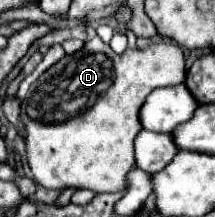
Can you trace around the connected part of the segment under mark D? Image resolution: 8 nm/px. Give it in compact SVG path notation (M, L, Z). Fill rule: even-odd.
M95 36L93 40L87 40L85 46L79 52L75 52L73 56L63 56L55 66L51 66L45 74L41 74L41 78L33 84L35 92L27 100L21 102L21 122L27 128L25 144L27 144L27 158L29 158L29 166L31 166L31 172L33 172L33 180L39 186L53 188L53 190L65 190L65 188L73 188L73 186L75 188L89 188L89 190L93 190L97 194L99 192L121 192L121 190L125 190L125 174L129 174L129 170L135 168L133 140L143 130L143 126L139 122L139 110L141 110L145 98L155 88L165 88L165 86L173 86L173 84L181 84L181 82L185 82L185 56L183 56L183 50L177 44L149 44L143 50L127 48L123 54L115 54L99 36ZM61 110L75 110L77 116L67 118L67 114L61 112Z

